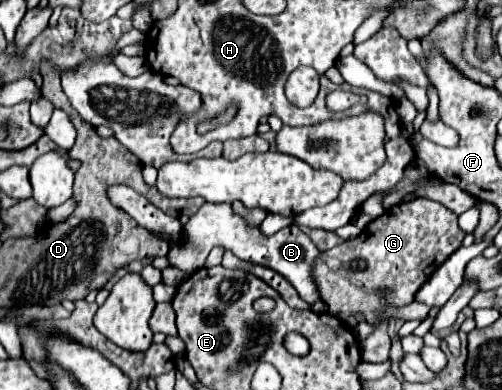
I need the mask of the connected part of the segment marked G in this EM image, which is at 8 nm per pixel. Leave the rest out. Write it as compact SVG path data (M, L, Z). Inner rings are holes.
M416 198L392 206L380 218L372 220L362 234L354 240L346 240L332 250L324 252L314 266L314 280L320 288L322 300L328 304L328 312L346 318L362 312L368 322L378 324L378 330L361 342L362 360L382 362L390 356L390 338L386 334L386 322L376 320L376 310L382 306L406 306L414 300L418 288L444 260L462 246L466 232L458 226L458 214L440 202L428 198ZM376 288L388 288L390 298L376 298Z

